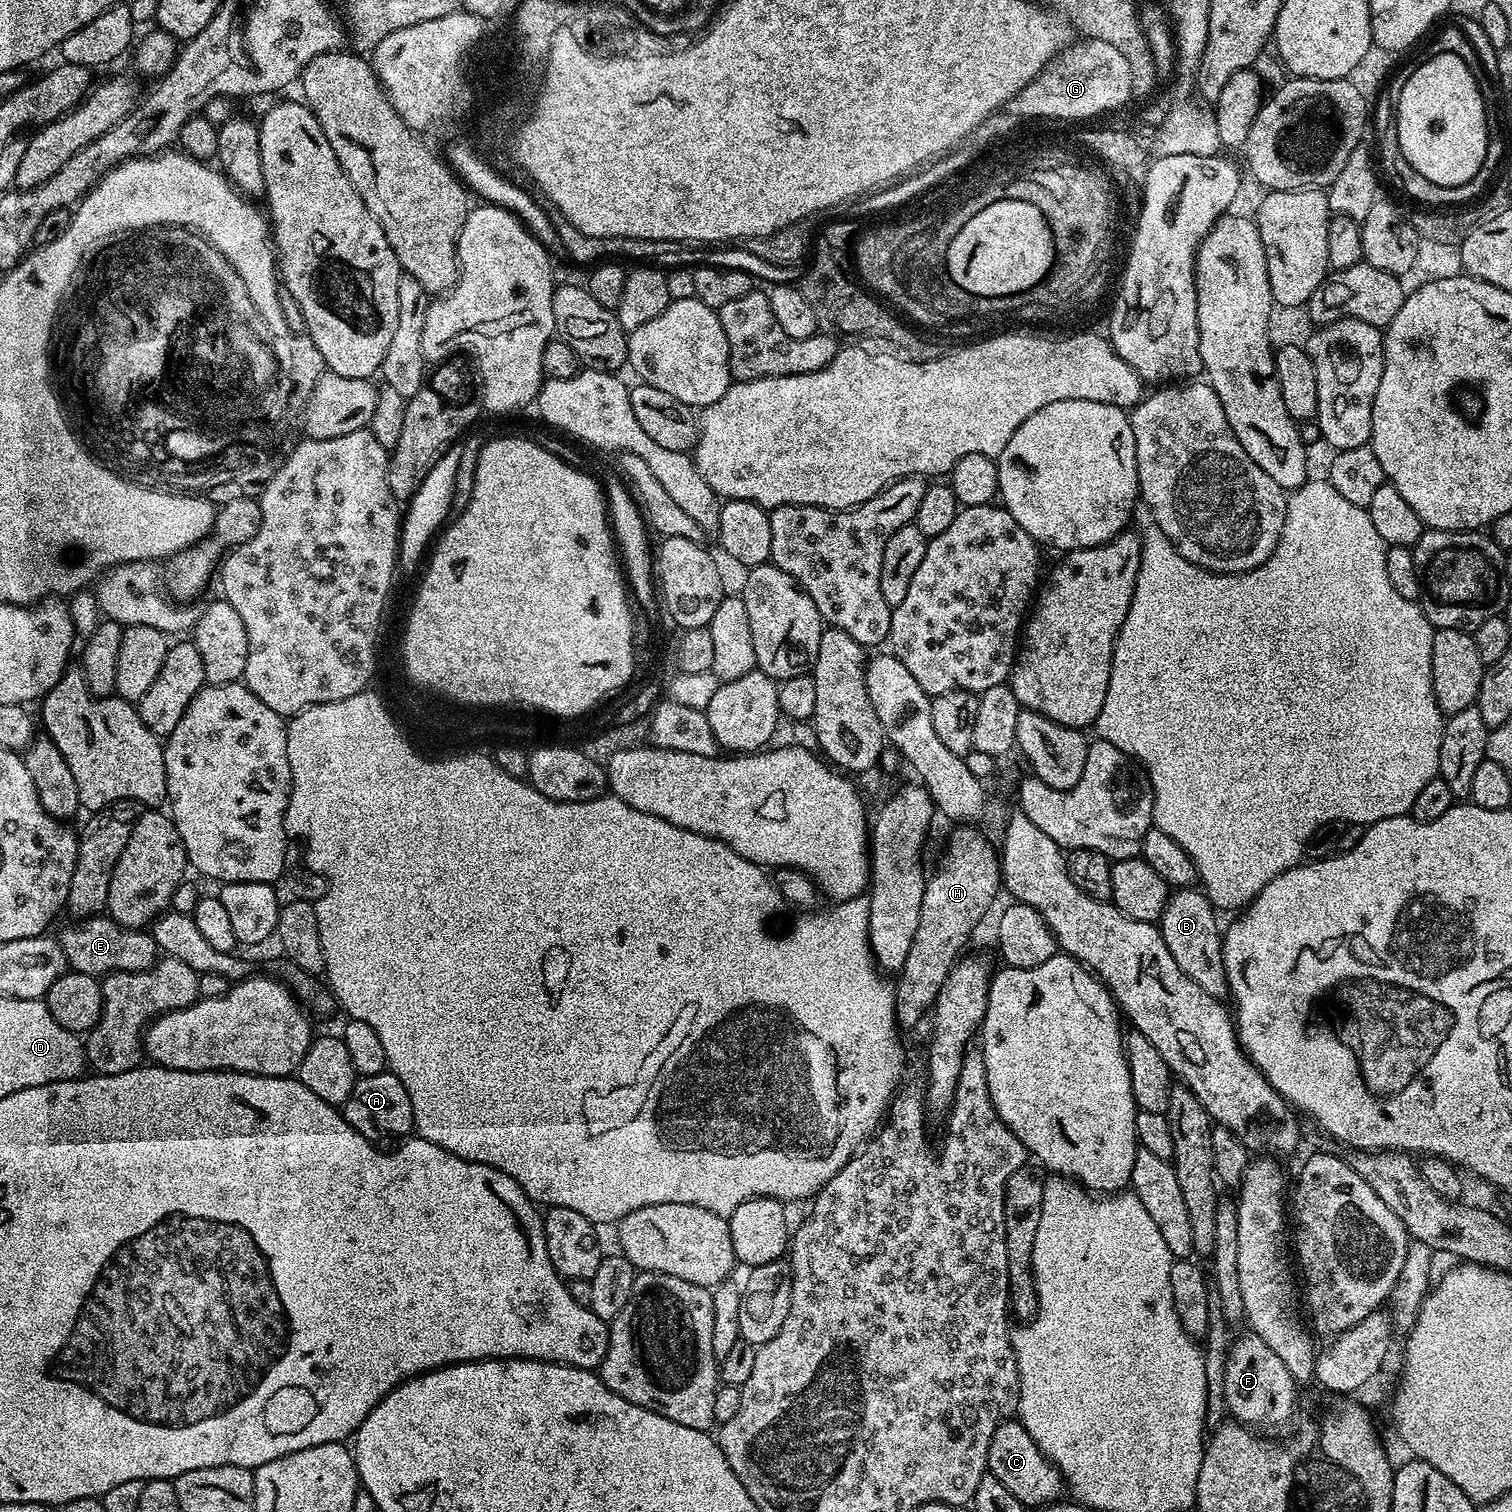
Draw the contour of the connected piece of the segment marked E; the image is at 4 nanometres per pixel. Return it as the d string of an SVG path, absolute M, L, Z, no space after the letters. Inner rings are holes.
M107 914L89 916L83 922L72 923L76 924L58 932L58 939L73 972L103 978L109 972L141 972L152 967L158 959L151 931L123 928Z

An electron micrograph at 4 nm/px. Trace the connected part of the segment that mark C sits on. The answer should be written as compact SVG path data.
M1019 1419L1001 1420L990 1438L988 1451L988 1472L1024 1504L1025 1509L1043 1509L1046 1504L1054 1504L1066 1492L1066 1481L1059 1470L1038 1450L1034 1438L1021 1426Z

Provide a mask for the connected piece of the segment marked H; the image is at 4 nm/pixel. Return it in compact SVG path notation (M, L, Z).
M956 826L952 832L952 837L948 840L948 849L944 852L944 857L940 860L940 869L937 870L936 876L929 875L924 881L924 893L922 894L922 914L918 918L918 930L914 933L914 942L910 942L910 954L906 954L906 962L900 967L898 975L894 980L896 990L896 1023L901 1029L912 1028L920 1019L929 1015L930 1009L935 1005L938 994L942 990L942 982L946 982L946 974L950 974L950 970L961 959L962 951L960 947L967 942L972 936L972 931L980 924L980 919L987 914L992 908L992 903L996 900L996 895L1002 892L1002 881L1000 879L1000 857L998 848L995 843L992 844L976 829L976 826Z

